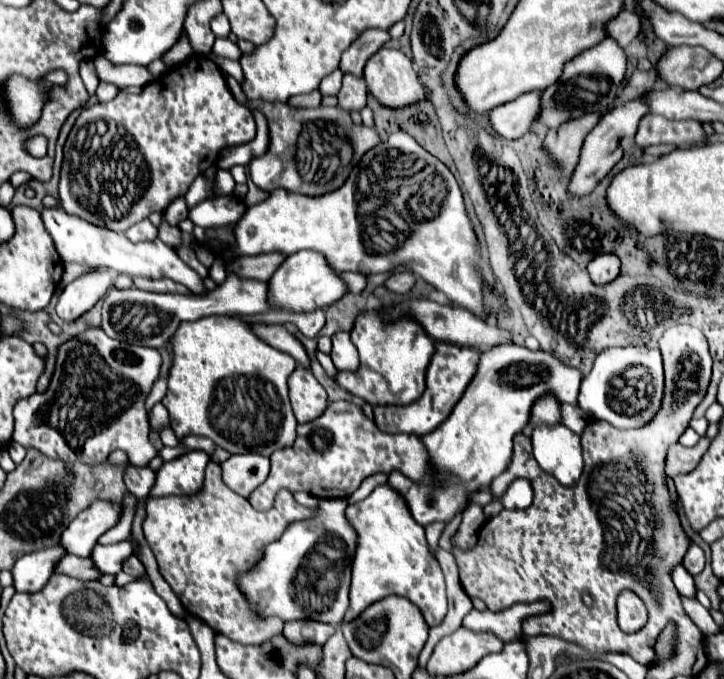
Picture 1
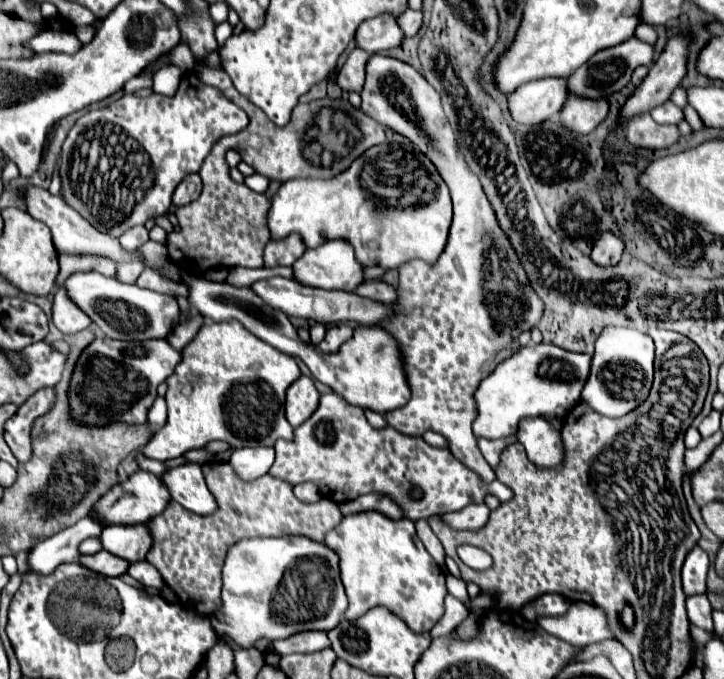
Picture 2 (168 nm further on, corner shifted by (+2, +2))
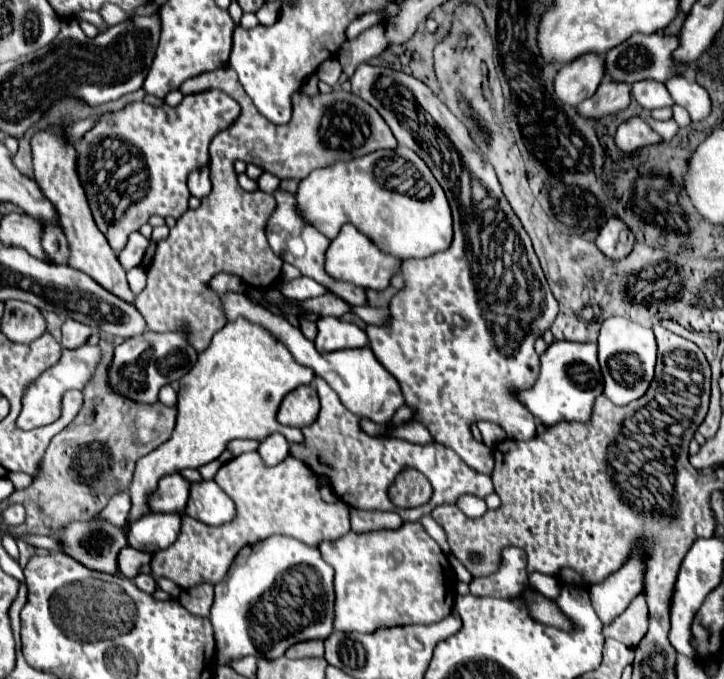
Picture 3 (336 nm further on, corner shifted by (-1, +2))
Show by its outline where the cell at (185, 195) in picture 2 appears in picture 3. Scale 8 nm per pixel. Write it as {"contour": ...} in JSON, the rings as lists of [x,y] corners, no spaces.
{"contour":[[[205,165],[203,169],[197,169],[189,175],[189,191],[191,195],[203,199],[211,191],[211,181],[209,181],[209,167]]]}

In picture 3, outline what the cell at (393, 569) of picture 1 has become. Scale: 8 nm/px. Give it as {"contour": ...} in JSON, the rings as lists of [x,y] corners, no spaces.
{"contour":[[[403,523],[397,531],[375,531],[357,535],[349,531],[339,541],[319,545],[321,557],[335,569],[335,631],[373,633],[381,627],[433,625],[453,611],[455,575],[441,547],[425,533],[419,523]]]}

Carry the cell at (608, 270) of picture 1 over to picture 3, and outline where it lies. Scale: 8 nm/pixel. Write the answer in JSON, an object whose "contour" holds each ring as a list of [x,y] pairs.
{"contour":[[[611,217],[611,221],[605,223],[605,227],[599,231],[597,237],[597,247],[611,259],[621,259],[627,257],[629,251],[635,245],[635,237],[619,217]]]}

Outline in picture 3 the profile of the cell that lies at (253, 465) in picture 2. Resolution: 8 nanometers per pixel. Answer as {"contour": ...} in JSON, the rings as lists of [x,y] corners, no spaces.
{"contour":[[[273,433],[261,441],[259,455],[267,465],[277,465],[289,455],[289,441],[281,433]]]}

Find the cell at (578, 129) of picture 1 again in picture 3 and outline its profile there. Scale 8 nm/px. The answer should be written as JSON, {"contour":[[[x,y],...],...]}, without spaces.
{"contour":[[[603,81],[593,97],[579,103],[579,111],[587,117],[603,117],[627,109],[631,101],[631,85],[619,81]]]}

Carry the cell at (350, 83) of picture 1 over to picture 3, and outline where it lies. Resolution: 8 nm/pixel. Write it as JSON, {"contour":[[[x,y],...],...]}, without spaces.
{"contour":[[[373,25],[371,29],[363,31],[355,39],[347,39],[337,53],[337,61],[343,67],[343,73],[347,77],[353,75],[355,67],[361,65],[363,61],[369,61],[371,57],[381,55],[387,49],[389,41],[385,37],[385,27],[383,25]]]}

